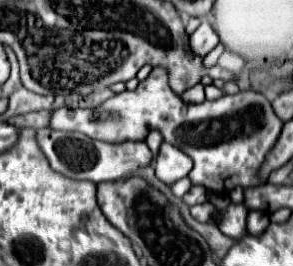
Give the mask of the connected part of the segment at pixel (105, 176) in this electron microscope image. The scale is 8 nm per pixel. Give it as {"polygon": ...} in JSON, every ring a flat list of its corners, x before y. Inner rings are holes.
{"polygon":[[39,128,35,134,35,140,49,160,49,166,73,180,91,180,95,184,99,182,113,182,121,176,129,174,131,170,145,166,151,162,153,154,147,148,145,142,123,142,123,144,109,144,101,140,91,140,89,136,81,132,61,132,51,128]]}

